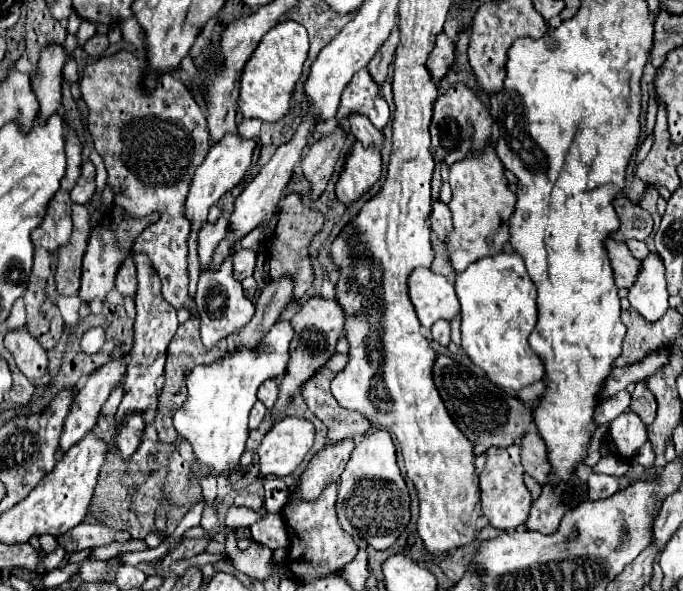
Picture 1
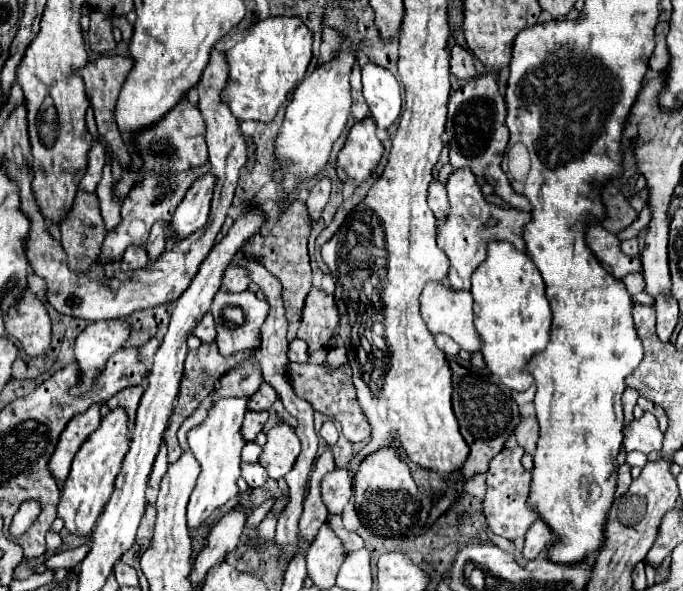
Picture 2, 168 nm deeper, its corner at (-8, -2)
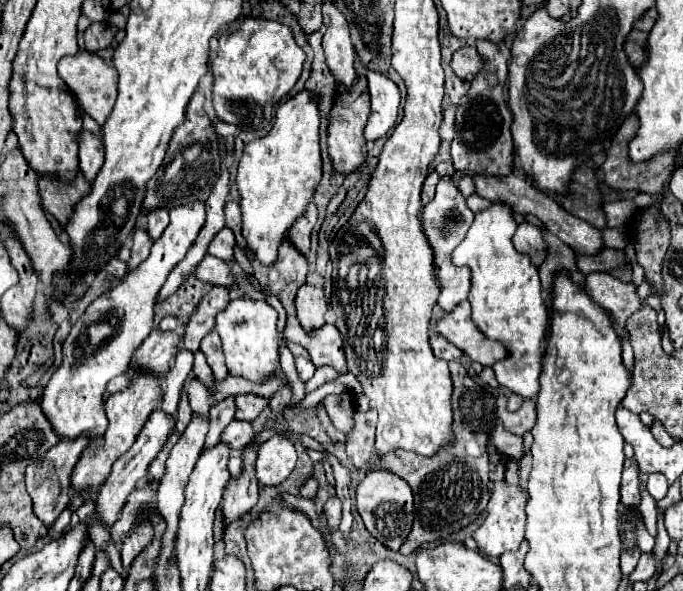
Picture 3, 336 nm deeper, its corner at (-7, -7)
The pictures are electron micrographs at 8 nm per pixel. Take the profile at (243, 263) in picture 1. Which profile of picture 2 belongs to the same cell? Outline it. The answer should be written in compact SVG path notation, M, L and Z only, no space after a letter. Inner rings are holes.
M228 267L224 271L224 277L222 277L222 289L224 291L228 291L228 293L240 293L240 291L248 289L248 283L250 283L250 277L248 277L246 269Z

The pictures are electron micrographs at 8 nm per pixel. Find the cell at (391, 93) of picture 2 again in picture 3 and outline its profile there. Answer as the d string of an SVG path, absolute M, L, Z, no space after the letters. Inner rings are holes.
M367 70L365 78L367 78L369 98L371 98L371 118L365 128L365 138L377 140L377 138L385 136L395 126L401 92L399 92L397 84L381 72Z

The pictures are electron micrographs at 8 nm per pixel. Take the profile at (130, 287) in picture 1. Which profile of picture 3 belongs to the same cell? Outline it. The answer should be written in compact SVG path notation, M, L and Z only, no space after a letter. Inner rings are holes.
M137 228L135 230L135 236L133 236L133 248L131 248L131 258L127 262L127 270L133 270L137 268L147 256L149 256L149 250L151 250L151 238L147 234L145 228Z

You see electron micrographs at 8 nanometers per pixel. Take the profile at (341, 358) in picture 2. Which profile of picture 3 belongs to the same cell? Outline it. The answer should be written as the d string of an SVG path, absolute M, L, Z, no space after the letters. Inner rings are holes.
M331 366L317 368L315 376L305 384L305 390L307 390L307 392L311 392L311 390L315 390L315 388L319 388L319 386L327 384L327 382L333 382L335 378L339 378L339 372L337 372L335 368L331 368Z

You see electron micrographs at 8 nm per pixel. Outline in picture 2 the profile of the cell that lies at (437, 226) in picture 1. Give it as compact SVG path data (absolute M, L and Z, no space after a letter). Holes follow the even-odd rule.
M438 179L430 181L428 187L428 205L432 209L432 213L436 215L438 221L444 219L444 213L448 213L448 197L446 197L446 189Z

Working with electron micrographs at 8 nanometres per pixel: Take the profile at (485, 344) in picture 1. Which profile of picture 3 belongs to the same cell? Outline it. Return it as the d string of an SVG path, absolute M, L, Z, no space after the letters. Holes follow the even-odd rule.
M493 204L477 212L465 240L453 252L453 262L471 268L469 302L475 326L485 338L497 340L507 348L507 356L493 364L499 386L523 398L535 398L543 370L543 340L549 328L549 312L543 302L537 268L527 254L519 254L511 244L515 230L517 224L511 216L511 208L505 204Z

